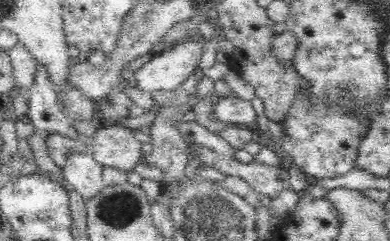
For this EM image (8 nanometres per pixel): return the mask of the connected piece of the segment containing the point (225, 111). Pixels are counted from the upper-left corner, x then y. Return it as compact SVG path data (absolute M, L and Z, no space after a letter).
M233 94L221 97L213 103L212 109L214 117L227 124L229 129L254 124L257 119L252 102Z

